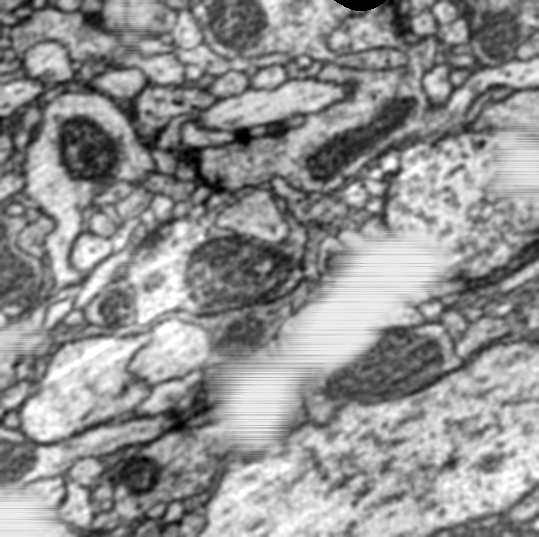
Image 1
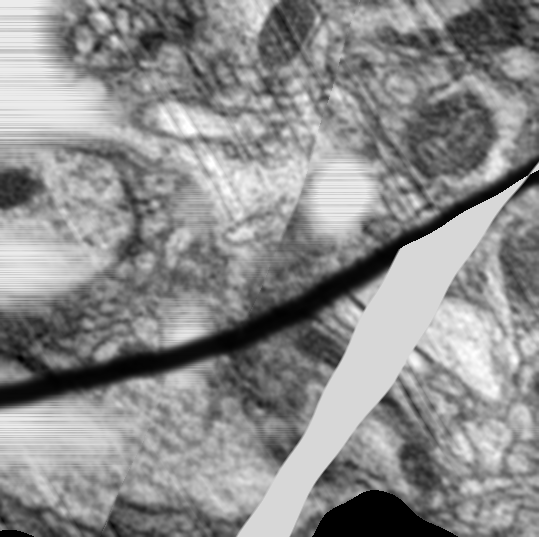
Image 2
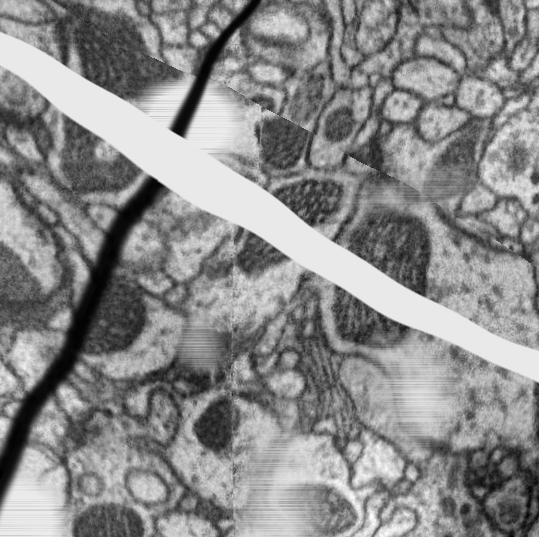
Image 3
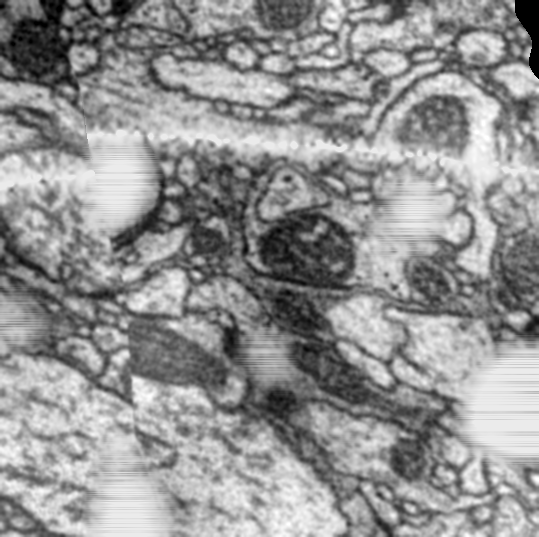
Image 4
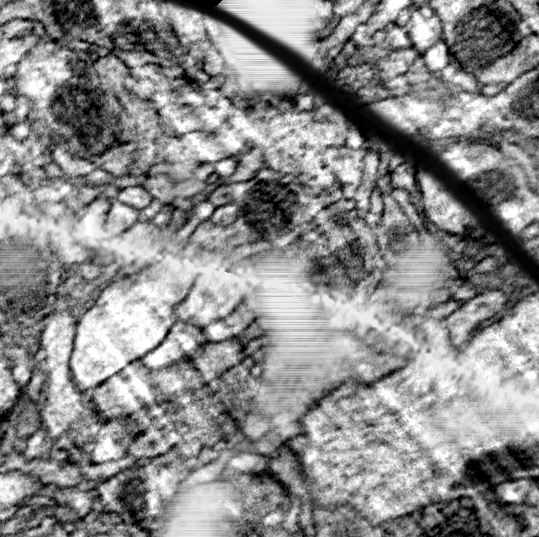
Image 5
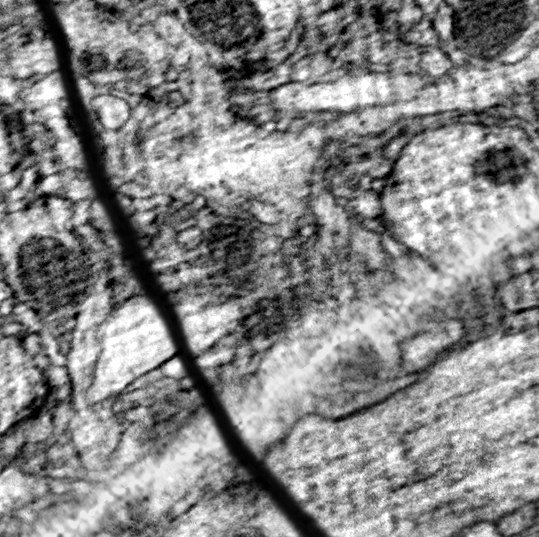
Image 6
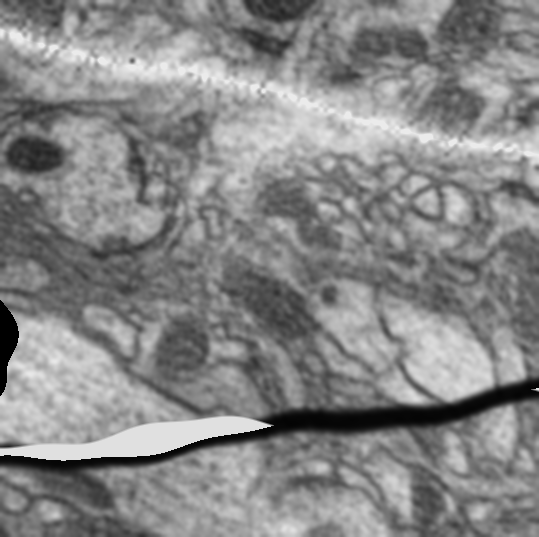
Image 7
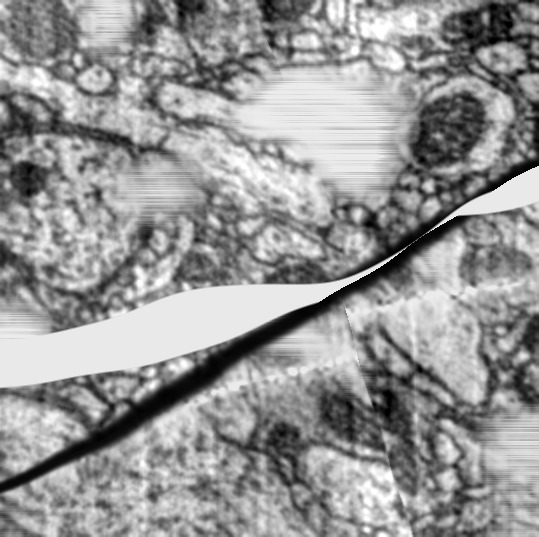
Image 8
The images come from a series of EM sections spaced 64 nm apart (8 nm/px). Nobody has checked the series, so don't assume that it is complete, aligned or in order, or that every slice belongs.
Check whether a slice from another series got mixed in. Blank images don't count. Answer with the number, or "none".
3

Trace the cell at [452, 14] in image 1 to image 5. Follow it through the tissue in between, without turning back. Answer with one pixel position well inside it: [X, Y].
[436, 59]

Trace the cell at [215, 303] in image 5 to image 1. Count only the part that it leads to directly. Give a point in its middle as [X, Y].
[175, 347]

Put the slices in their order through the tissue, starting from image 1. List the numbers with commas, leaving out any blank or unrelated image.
1, 4, 8, 2, 6, 7, 5

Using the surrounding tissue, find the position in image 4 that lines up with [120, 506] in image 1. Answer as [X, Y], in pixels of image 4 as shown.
[425, 487]

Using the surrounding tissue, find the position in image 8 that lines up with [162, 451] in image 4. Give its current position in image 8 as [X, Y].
[163, 484]

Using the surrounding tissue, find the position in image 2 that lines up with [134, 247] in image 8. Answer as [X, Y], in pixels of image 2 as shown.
[116, 262]

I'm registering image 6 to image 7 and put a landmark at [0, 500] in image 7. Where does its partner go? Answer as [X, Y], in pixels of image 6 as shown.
[529, 525]

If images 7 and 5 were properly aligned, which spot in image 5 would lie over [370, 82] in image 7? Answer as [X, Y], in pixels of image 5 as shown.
[162, 84]

